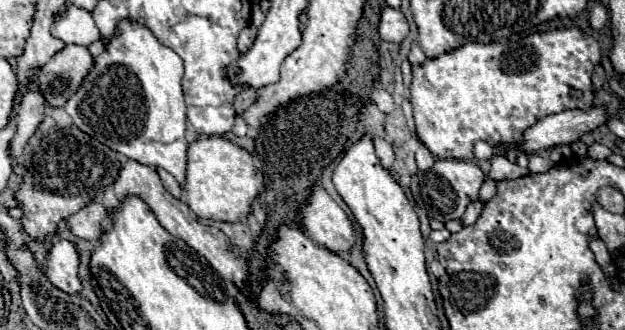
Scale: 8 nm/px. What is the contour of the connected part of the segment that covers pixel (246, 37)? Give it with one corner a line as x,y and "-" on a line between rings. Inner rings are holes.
248,25
246,29
242,29
242,33
240,33
240,37
238,37
238,47
240,47
240,51
248,51
248,49
250,49
256,33
258,33
258,29
256,29
254,25

